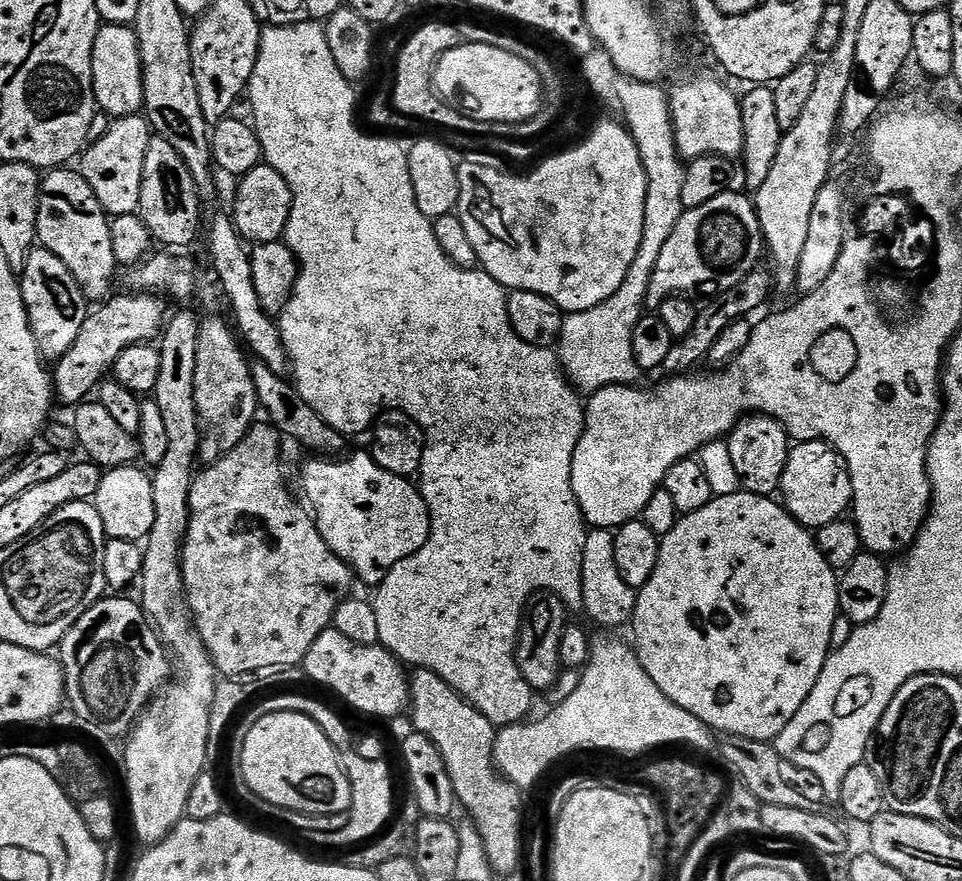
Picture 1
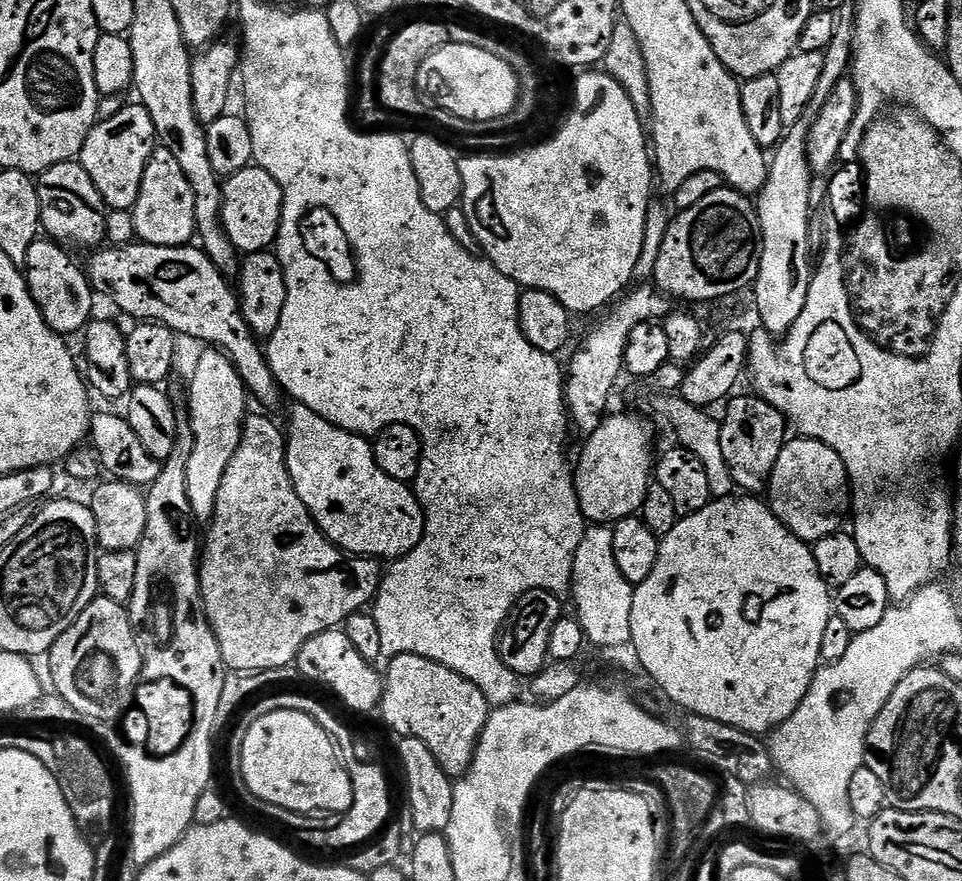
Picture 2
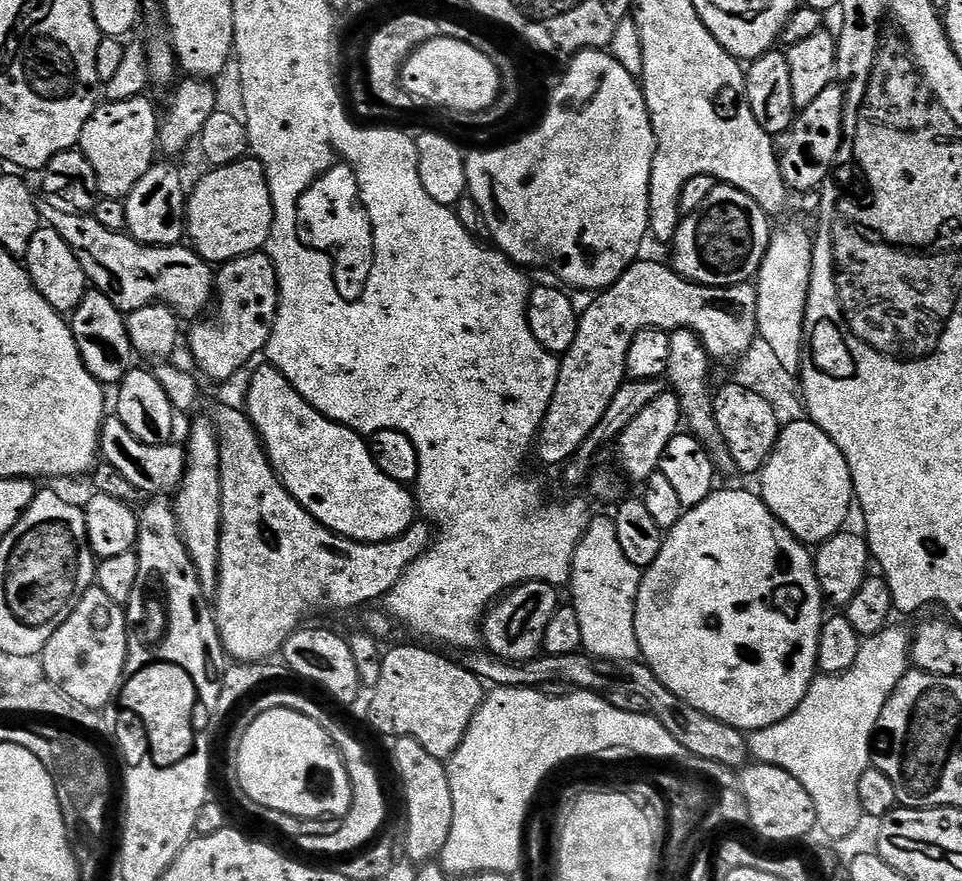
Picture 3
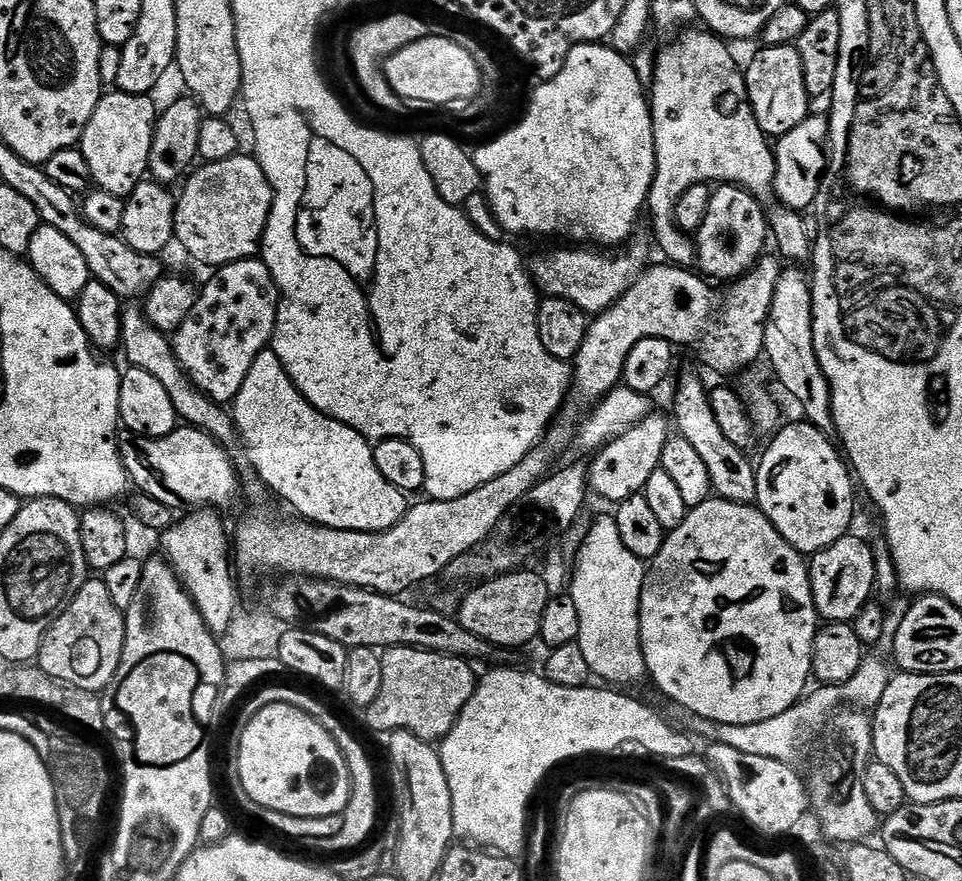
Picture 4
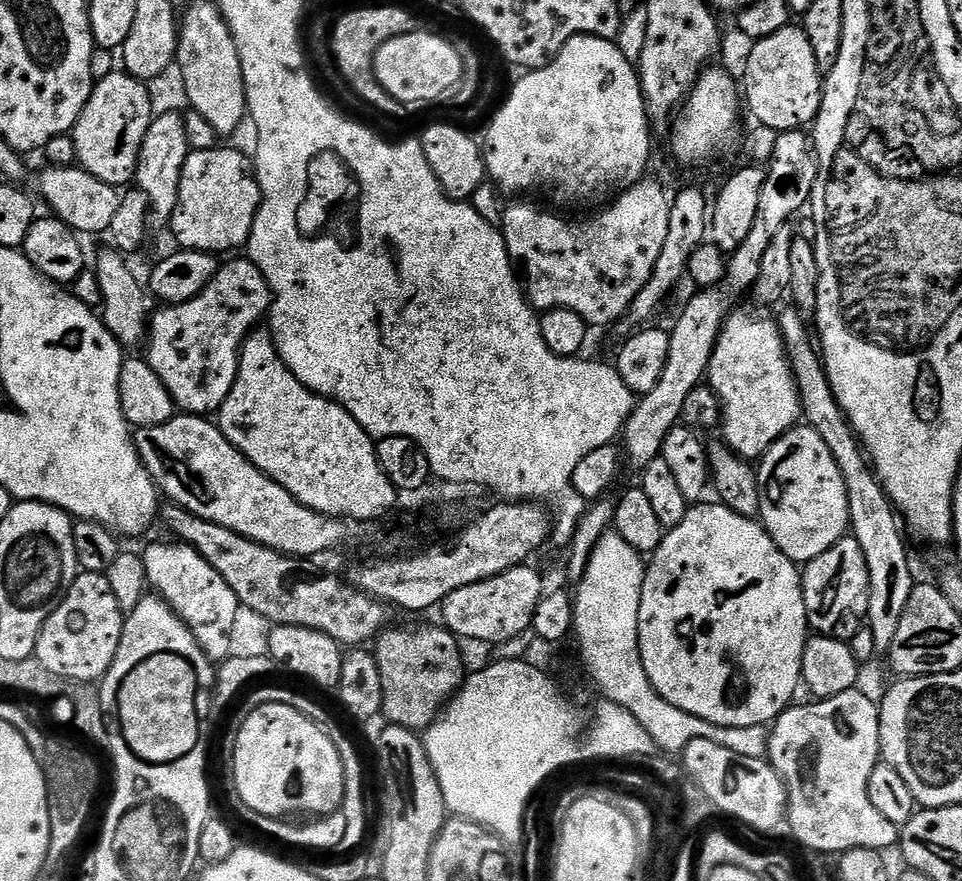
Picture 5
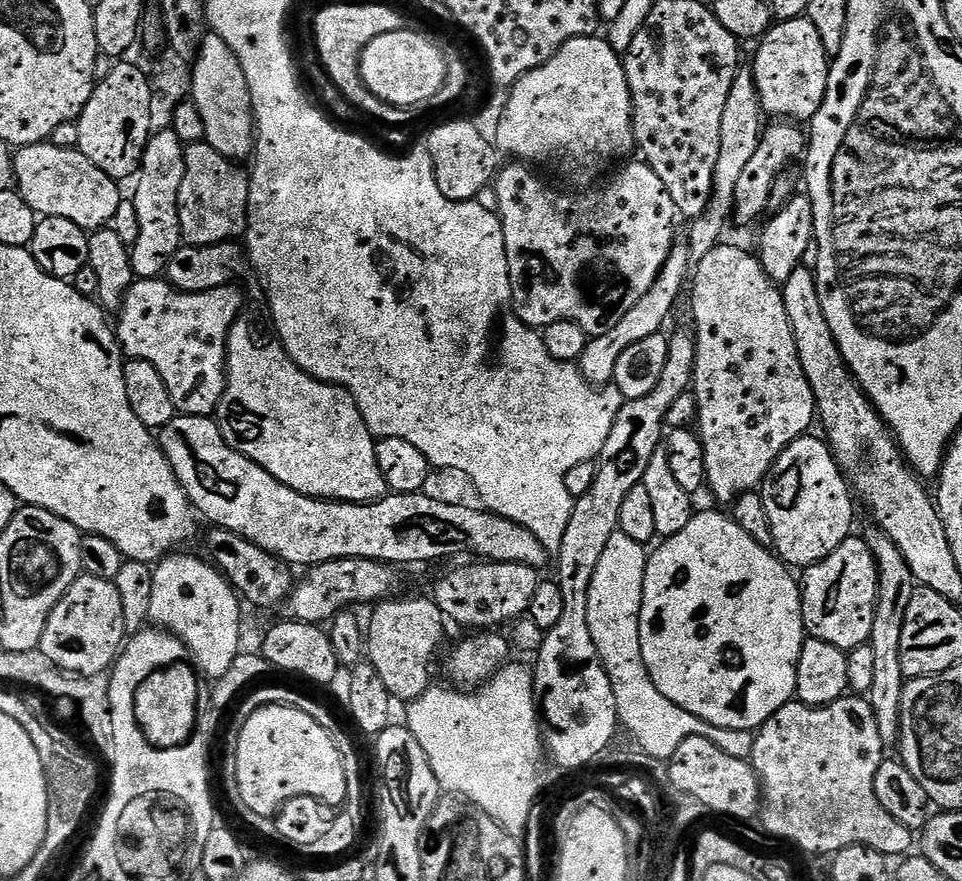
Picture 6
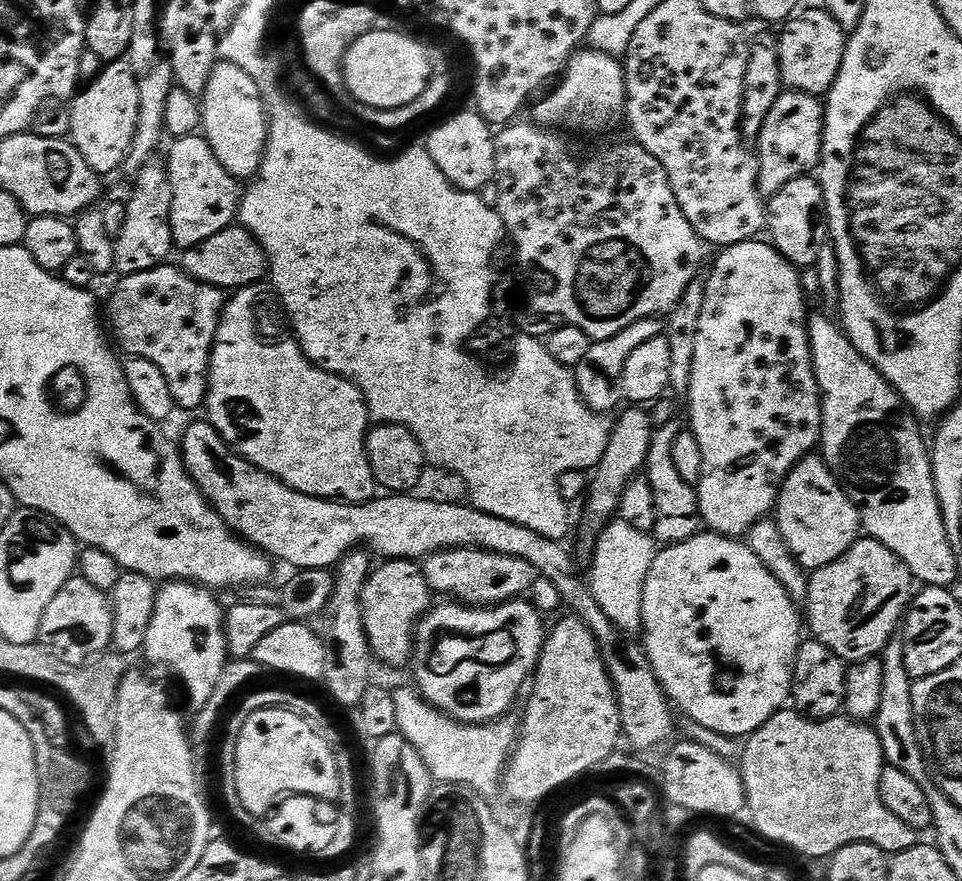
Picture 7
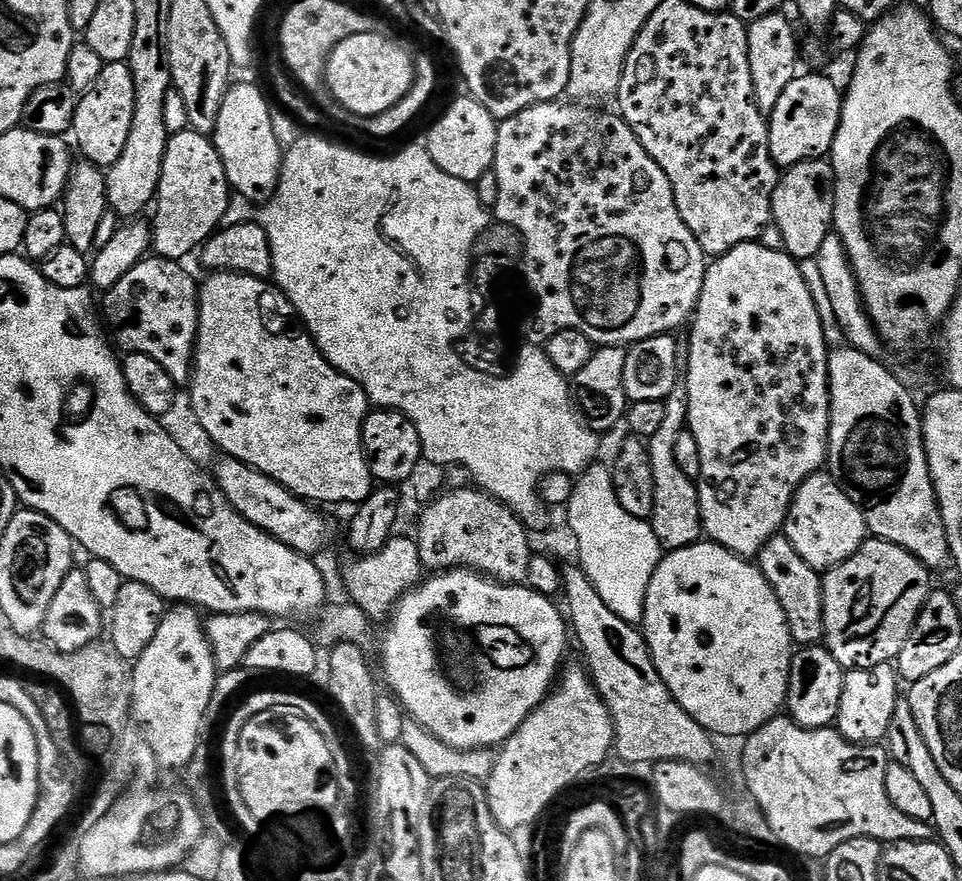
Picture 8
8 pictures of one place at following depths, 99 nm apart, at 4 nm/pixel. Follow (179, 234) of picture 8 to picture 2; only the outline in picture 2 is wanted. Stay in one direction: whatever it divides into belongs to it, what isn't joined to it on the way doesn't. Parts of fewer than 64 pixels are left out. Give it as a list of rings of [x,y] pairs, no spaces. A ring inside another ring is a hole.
[[[249,166],[238,170],[234,175],[223,181],[224,201],[220,207],[220,217],[224,223],[226,234],[230,242],[236,247],[237,253],[262,252],[271,249],[276,242],[276,235],[280,233],[280,219],[282,218],[282,190],[266,170]]]

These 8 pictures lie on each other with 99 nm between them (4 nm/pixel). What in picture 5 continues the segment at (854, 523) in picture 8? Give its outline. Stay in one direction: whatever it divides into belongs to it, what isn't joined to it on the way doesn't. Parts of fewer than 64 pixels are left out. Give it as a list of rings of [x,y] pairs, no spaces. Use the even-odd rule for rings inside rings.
[[[797,426],[791,428],[770,450],[764,453],[758,464],[760,478],[760,514],[764,528],[774,538],[778,550],[786,554],[798,566],[809,564],[818,554],[826,554],[830,546],[844,539],[849,531],[848,499],[846,498],[846,482],[842,482],[842,470],[838,470],[838,462],[834,462],[834,454],[826,447],[826,442],[818,438],[813,428]]]

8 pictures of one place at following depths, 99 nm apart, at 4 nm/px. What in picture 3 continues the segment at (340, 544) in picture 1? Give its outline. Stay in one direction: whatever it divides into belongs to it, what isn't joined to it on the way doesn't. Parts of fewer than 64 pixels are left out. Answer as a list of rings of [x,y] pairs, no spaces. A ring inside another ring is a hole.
[[[263,367],[252,376],[246,411],[248,419],[264,441],[264,451],[285,490],[319,524],[337,536],[345,536],[357,544],[385,544],[388,540],[399,540],[400,535],[418,520],[418,505],[413,493],[405,485],[394,482],[394,478],[386,478],[386,474],[378,470],[369,441],[361,433],[323,416],[317,408],[300,397],[298,390],[294,390],[292,383],[277,368]]]

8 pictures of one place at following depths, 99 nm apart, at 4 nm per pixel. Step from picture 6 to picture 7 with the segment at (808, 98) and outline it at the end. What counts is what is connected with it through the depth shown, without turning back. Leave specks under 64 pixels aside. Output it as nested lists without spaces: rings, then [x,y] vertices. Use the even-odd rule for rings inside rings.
[[[823,7],[807,8],[779,29],[776,49],[780,59],[780,79],[785,89],[823,97],[838,78],[848,36],[844,28],[838,26],[838,22],[834,22],[834,18]]]

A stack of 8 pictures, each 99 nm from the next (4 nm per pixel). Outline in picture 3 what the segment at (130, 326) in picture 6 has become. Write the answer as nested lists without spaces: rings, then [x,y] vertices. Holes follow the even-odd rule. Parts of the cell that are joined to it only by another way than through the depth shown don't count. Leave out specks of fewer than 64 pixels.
[[[263,251],[251,252],[248,256],[227,260],[219,265],[215,273],[214,312],[220,316],[209,315],[200,318],[191,325],[192,333],[187,333],[186,344],[196,359],[196,364],[212,380],[228,380],[239,368],[244,368],[256,355],[263,353],[268,346],[268,339],[274,330],[274,322],[280,305],[280,283],[276,277],[276,267]]]

